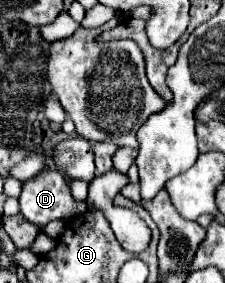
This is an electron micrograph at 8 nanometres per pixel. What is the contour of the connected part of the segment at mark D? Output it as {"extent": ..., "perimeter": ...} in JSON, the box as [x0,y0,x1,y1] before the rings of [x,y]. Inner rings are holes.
{"extent":[18,170,86,228],"perimeter":[[[42,170],[22,184],[18,196],[20,212],[44,228],[50,220],[68,218],[70,212],[86,210],[86,202],[76,202],[70,194],[66,176],[60,170]]]}

